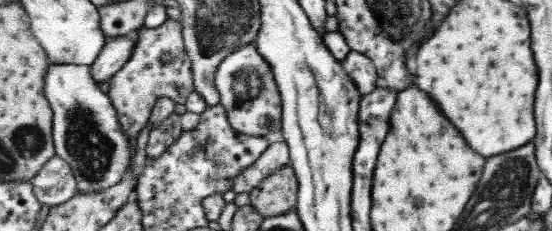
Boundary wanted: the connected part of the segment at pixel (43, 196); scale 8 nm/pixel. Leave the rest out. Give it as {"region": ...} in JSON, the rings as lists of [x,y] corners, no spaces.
{"region":[[[61,156],[52,157],[33,180],[36,196],[41,203],[60,206],[78,194],[78,182],[73,169]]]}

